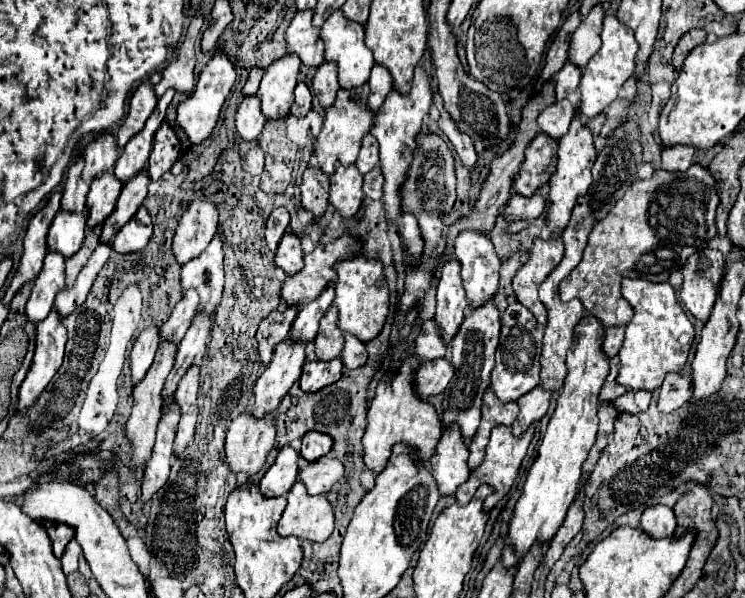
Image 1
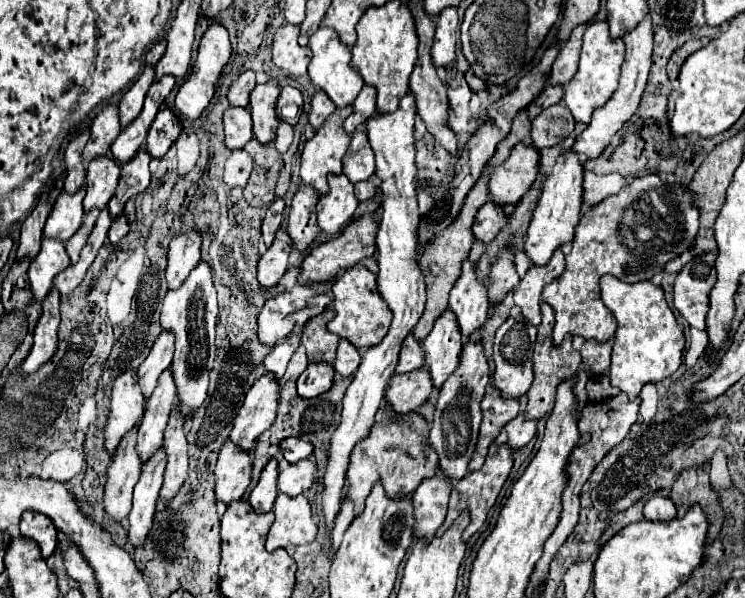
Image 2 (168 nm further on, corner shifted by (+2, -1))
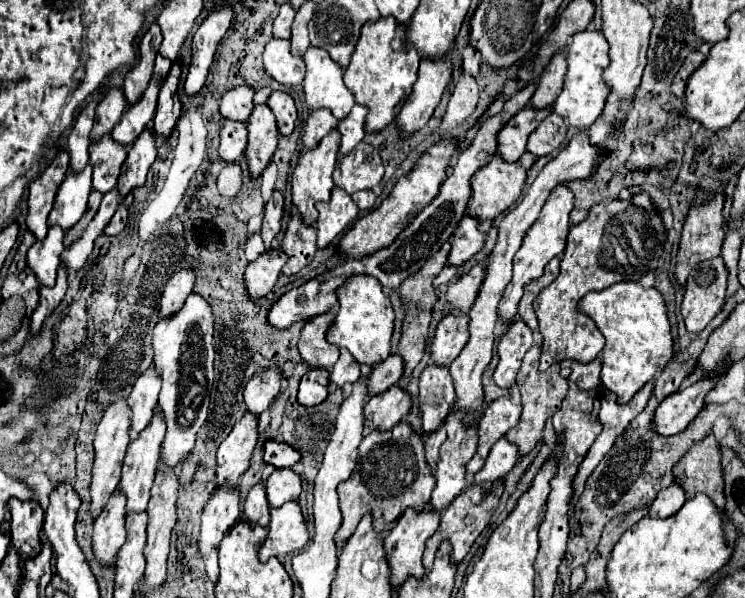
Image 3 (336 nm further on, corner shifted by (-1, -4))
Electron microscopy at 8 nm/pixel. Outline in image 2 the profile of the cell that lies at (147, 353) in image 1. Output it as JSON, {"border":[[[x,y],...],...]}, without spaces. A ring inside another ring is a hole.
{"border":[[[136,371],[122,373],[110,393],[110,413],[104,427],[104,449],[114,457],[122,437],[132,431],[144,413],[144,397],[140,393]]]}

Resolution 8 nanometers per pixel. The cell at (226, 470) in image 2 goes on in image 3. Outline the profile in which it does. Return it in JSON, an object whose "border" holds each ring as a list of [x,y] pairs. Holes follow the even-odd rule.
{"border":[[[231,486],[215,488],[201,516],[199,550],[207,558],[209,552],[221,542],[223,534],[239,520],[239,490]]]}

